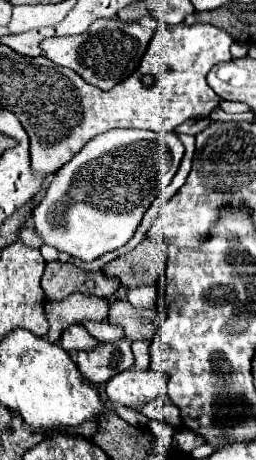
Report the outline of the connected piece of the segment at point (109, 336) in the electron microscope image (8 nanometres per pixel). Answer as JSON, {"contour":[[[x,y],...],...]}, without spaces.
{"contour":[[[108,321],[82,323],[82,325],[90,331],[90,335],[94,335],[98,341],[104,341],[104,343],[114,343],[114,341],[124,337],[124,331],[118,325],[110,325]]]}

